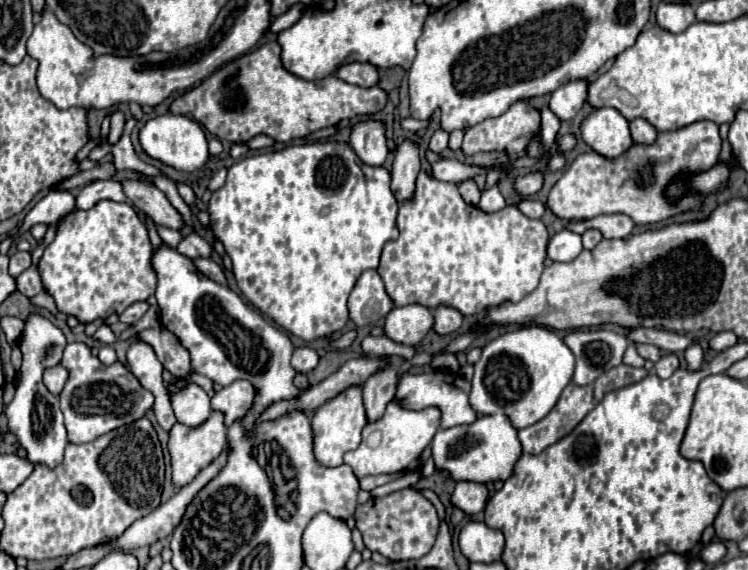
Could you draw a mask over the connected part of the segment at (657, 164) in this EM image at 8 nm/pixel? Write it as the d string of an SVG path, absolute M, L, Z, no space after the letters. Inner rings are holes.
M700 120L672 132L660 132L658 140L650 146L634 144L626 154L616 160L608 160L596 152L580 154L566 174L556 182L548 196L548 208L552 214L564 220L586 220L600 214L628 214L636 224L652 224L674 216L684 210L700 208L702 198L688 194L676 204L664 198L664 186L680 172L698 172L714 166L720 154L718 124Z

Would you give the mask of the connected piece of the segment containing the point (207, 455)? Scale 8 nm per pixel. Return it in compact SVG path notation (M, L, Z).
M212 412L206 422L202 422L198 428L186 428L184 424L174 424L170 430L170 458L172 458L172 480L176 486L184 486L194 480L194 476L208 466L224 448L226 448L226 426L222 420L222 412Z

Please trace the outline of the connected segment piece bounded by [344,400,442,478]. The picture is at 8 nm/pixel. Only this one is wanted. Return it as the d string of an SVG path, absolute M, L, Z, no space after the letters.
M392 400L382 418L368 422L362 430L362 442L356 450L346 452L344 462L352 466L356 478L364 478L370 474L392 474L402 468L408 468L416 462L416 458L422 454L422 450L432 442L436 430L440 428L440 412L438 408L430 406L424 410L410 410L404 408L400 400Z

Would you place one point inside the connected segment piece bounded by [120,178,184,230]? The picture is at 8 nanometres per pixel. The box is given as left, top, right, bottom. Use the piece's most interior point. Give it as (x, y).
(145, 197)

